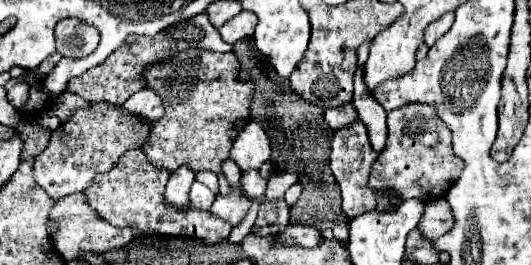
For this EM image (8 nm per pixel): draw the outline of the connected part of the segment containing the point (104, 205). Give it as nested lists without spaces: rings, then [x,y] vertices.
[[[130,148],[124,152],[118,160],[118,164],[106,172],[98,174],[90,188],[84,190],[86,204],[92,206],[92,210],[98,212],[102,220],[114,226],[130,226],[138,228],[140,232],[154,232],[154,234],[170,234],[170,236],[200,236],[200,242],[204,244],[216,244],[230,236],[232,226],[224,220],[218,220],[218,216],[208,216],[208,212],[202,210],[172,210],[162,204],[164,186],[168,182],[168,172],[154,168],[142,150]]]

